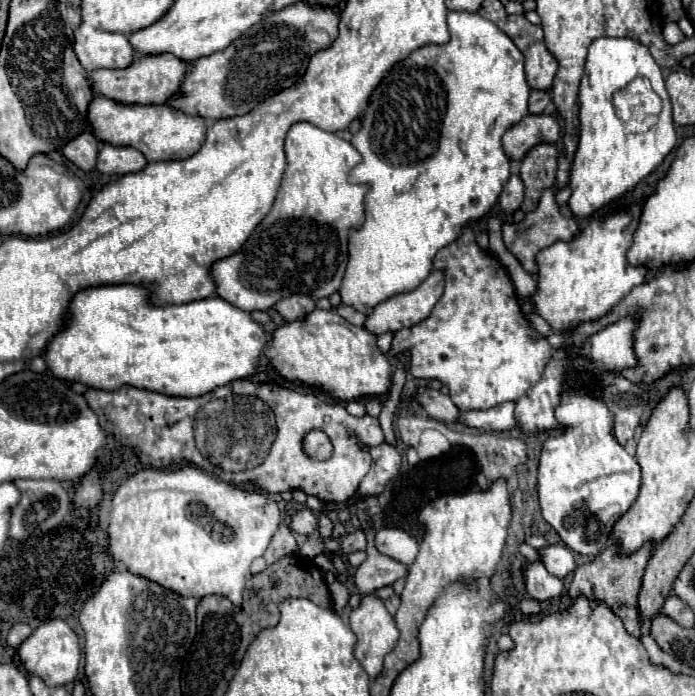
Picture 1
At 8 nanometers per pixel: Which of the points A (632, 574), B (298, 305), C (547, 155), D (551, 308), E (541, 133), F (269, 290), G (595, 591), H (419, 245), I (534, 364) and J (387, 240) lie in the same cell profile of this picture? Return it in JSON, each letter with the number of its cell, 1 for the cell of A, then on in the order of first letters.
{"A":1,"B":2,"C":3,"D":4,"E":5,"F":6,"G":1,"H":7,"I":8,"J":7}

